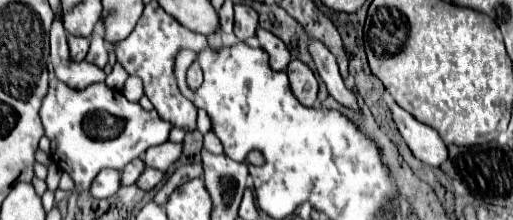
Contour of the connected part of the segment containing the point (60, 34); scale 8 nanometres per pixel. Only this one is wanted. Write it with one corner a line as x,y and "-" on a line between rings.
54,19
54,27
50,31
50,61
54,65
56,77
66,83
70,89
86,89
92,83
104,81
106,73
86,61
74,63
68,55
68,43
66,43
66,31
58,19

